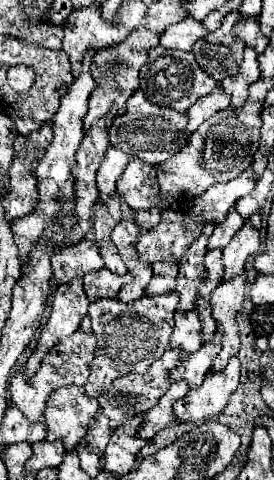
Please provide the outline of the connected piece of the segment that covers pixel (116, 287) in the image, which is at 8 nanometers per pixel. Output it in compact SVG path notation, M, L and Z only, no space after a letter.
M107 268L97 270L97 272L89 272L83 278L87 300L89 302L97 302L101 298L117 298L121 286L127 284L129 280L131 280L129 272L125 276L117 276L111 270L107 270Z

